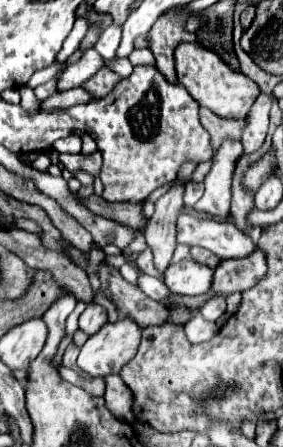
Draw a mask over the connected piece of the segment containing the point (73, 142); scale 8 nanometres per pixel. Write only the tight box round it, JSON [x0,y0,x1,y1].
[52,136,82,154]

